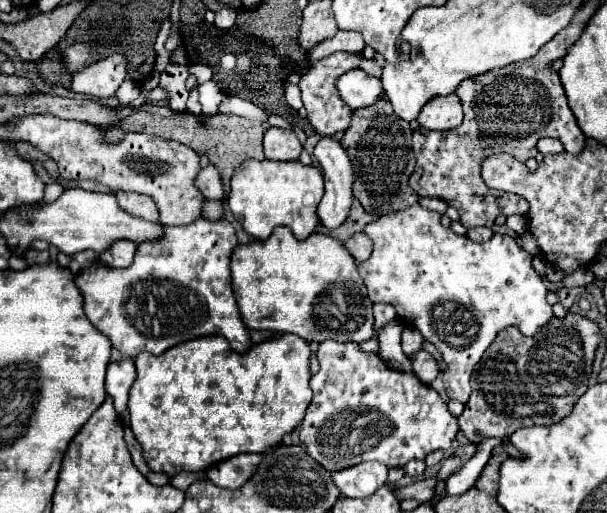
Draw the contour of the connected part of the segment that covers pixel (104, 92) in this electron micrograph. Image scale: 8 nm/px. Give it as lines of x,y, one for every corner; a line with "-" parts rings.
113,54
105,60
99,60
85,70
77,72
71,82
73,92
87,94
91,98
111,98
117,88
125,82
129,70
129,60
123,54

